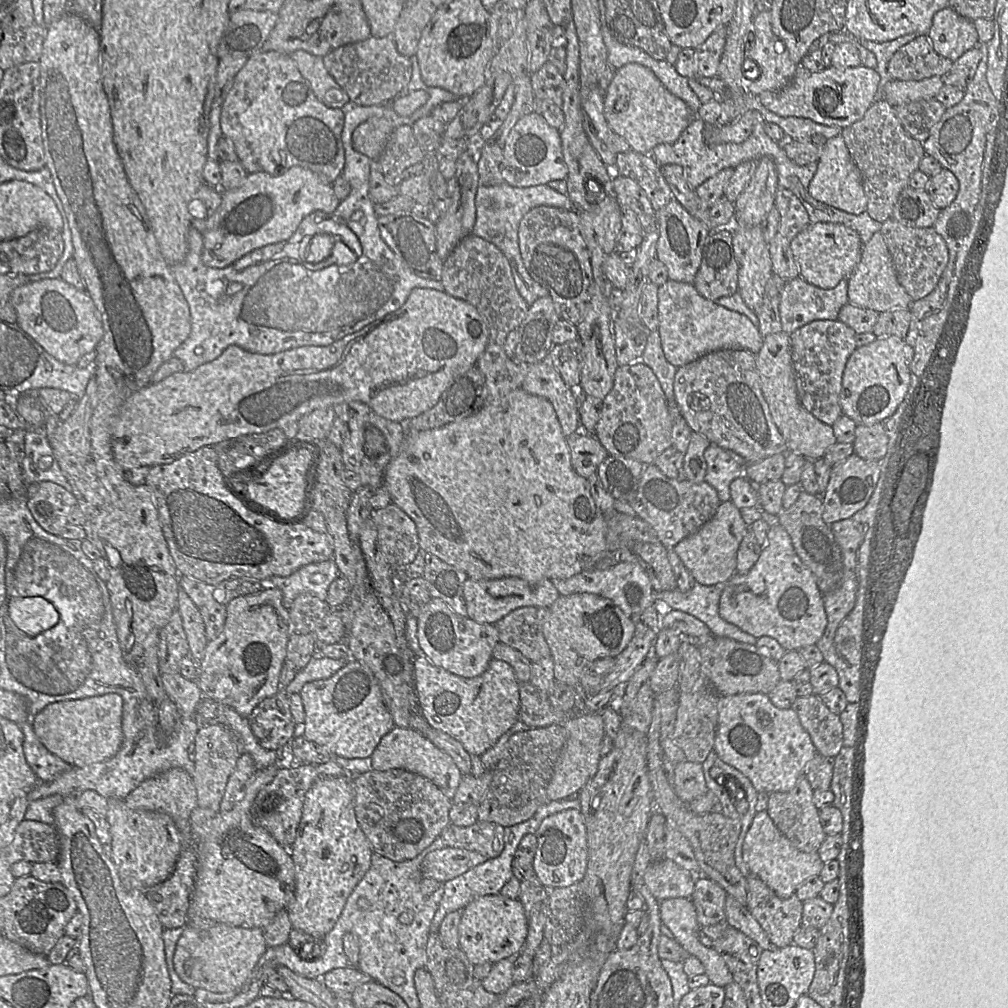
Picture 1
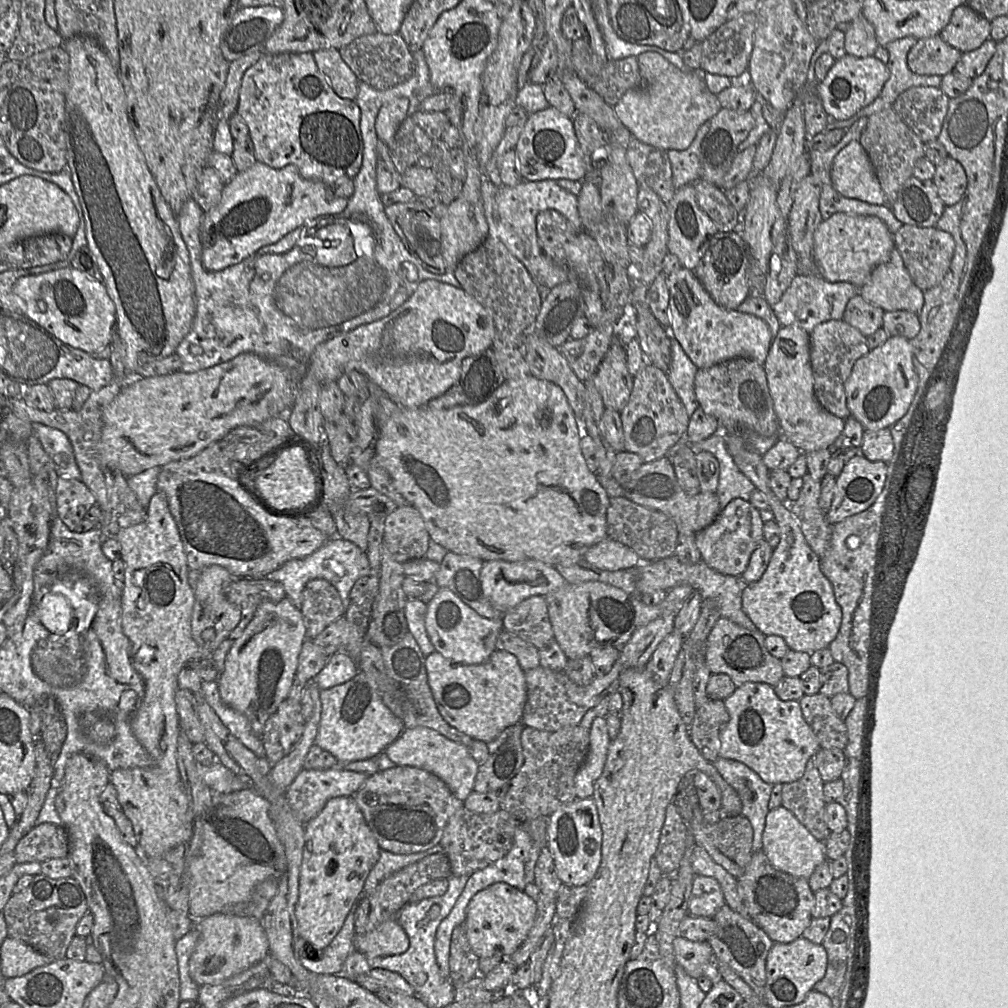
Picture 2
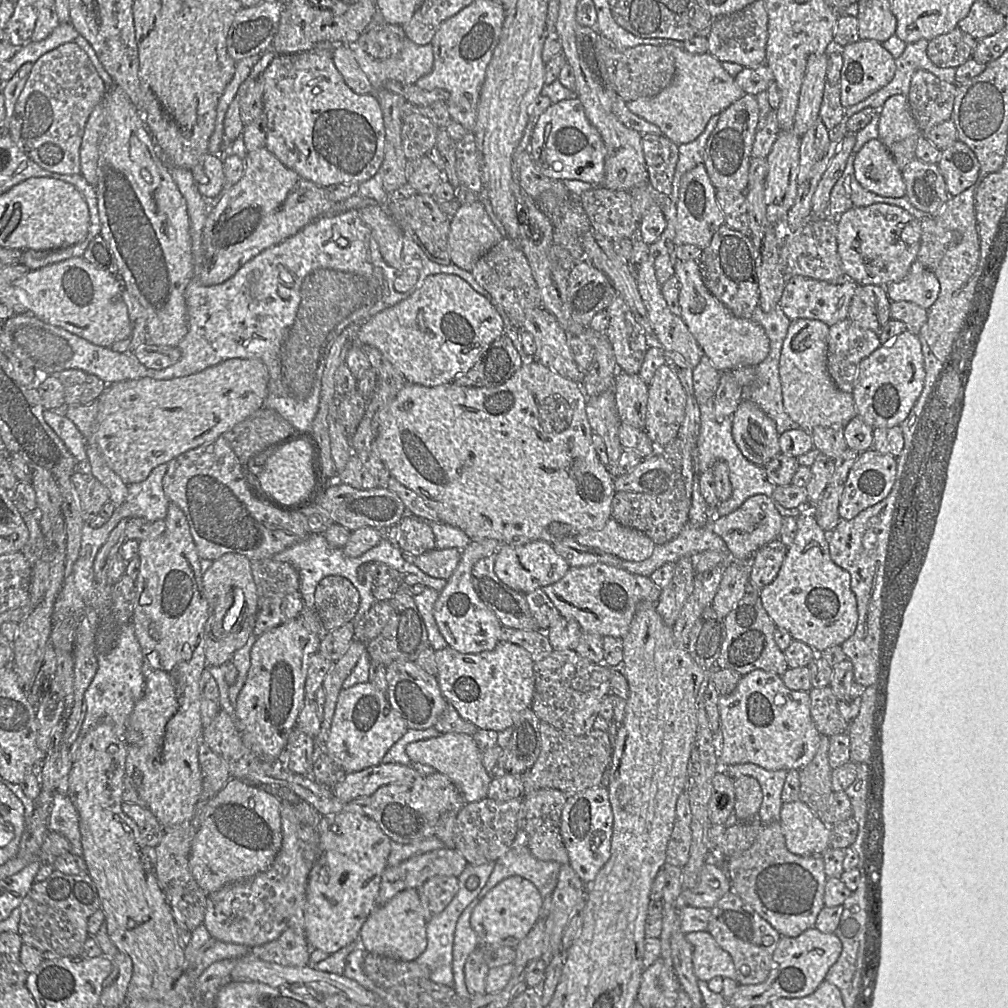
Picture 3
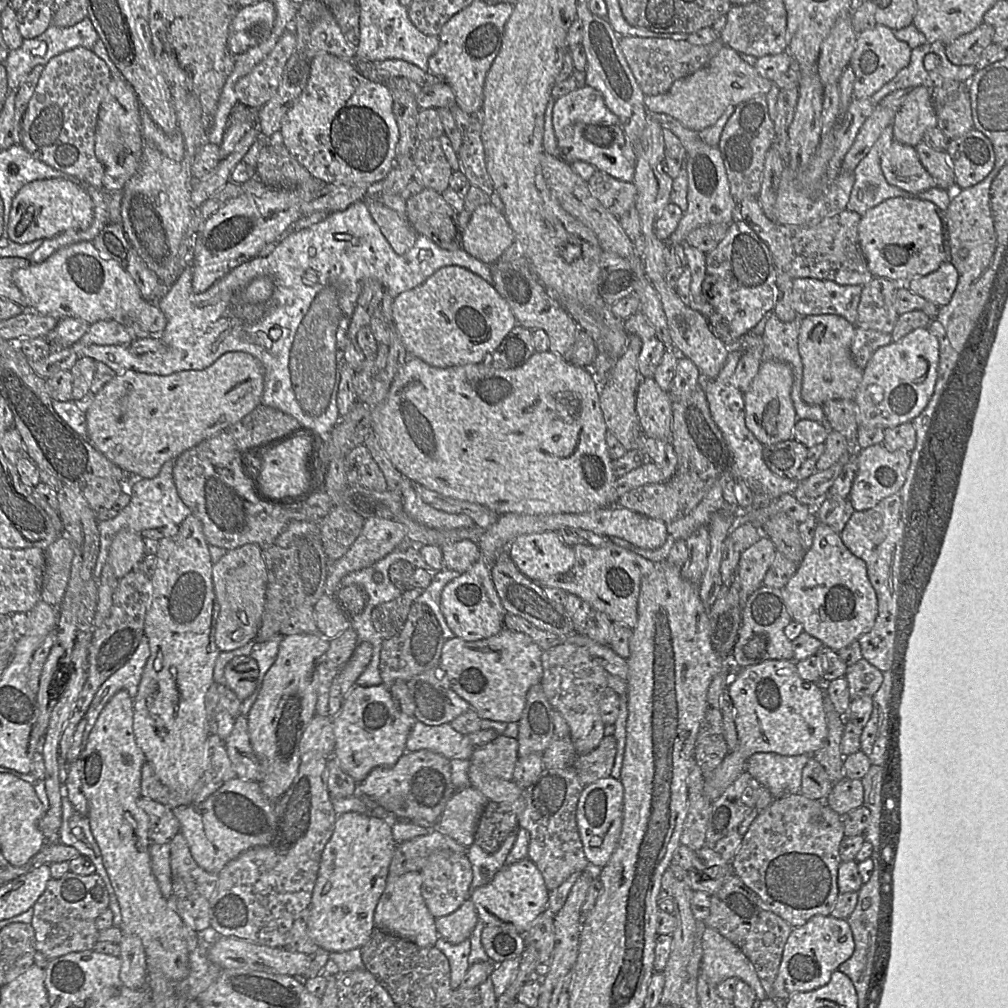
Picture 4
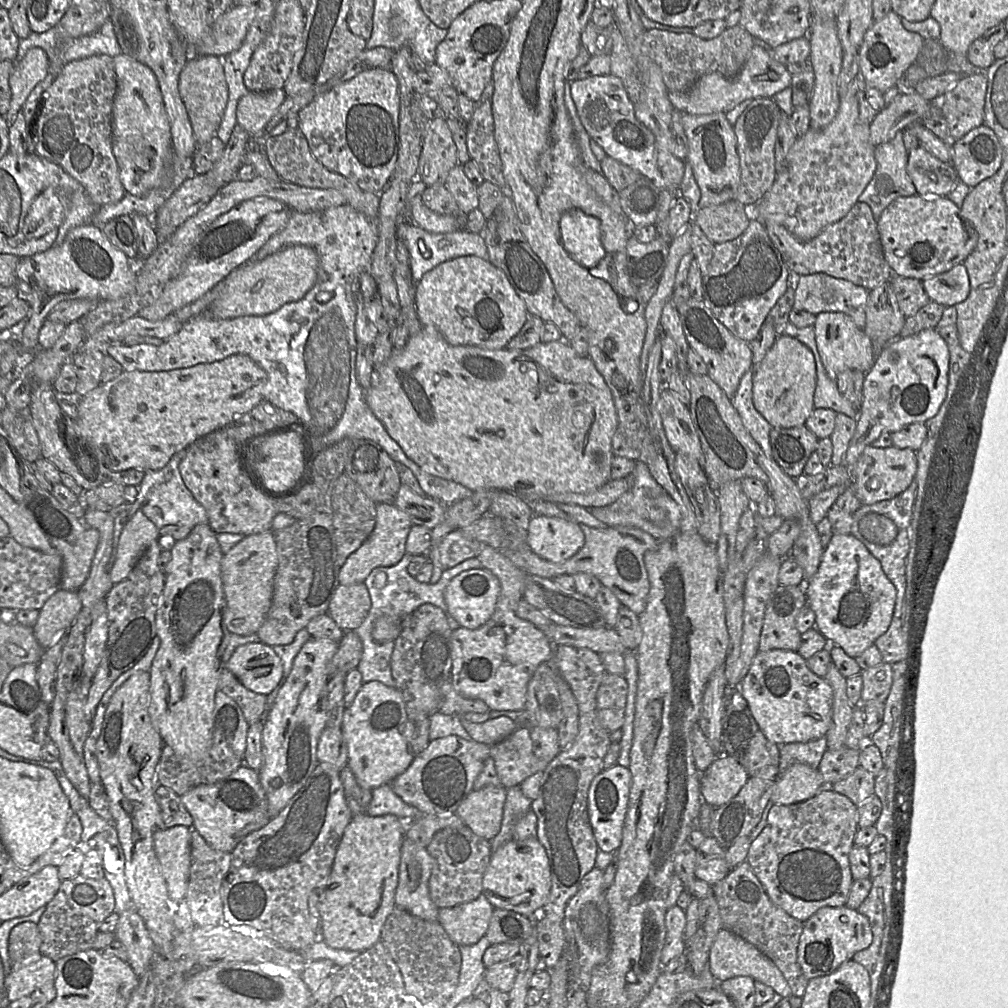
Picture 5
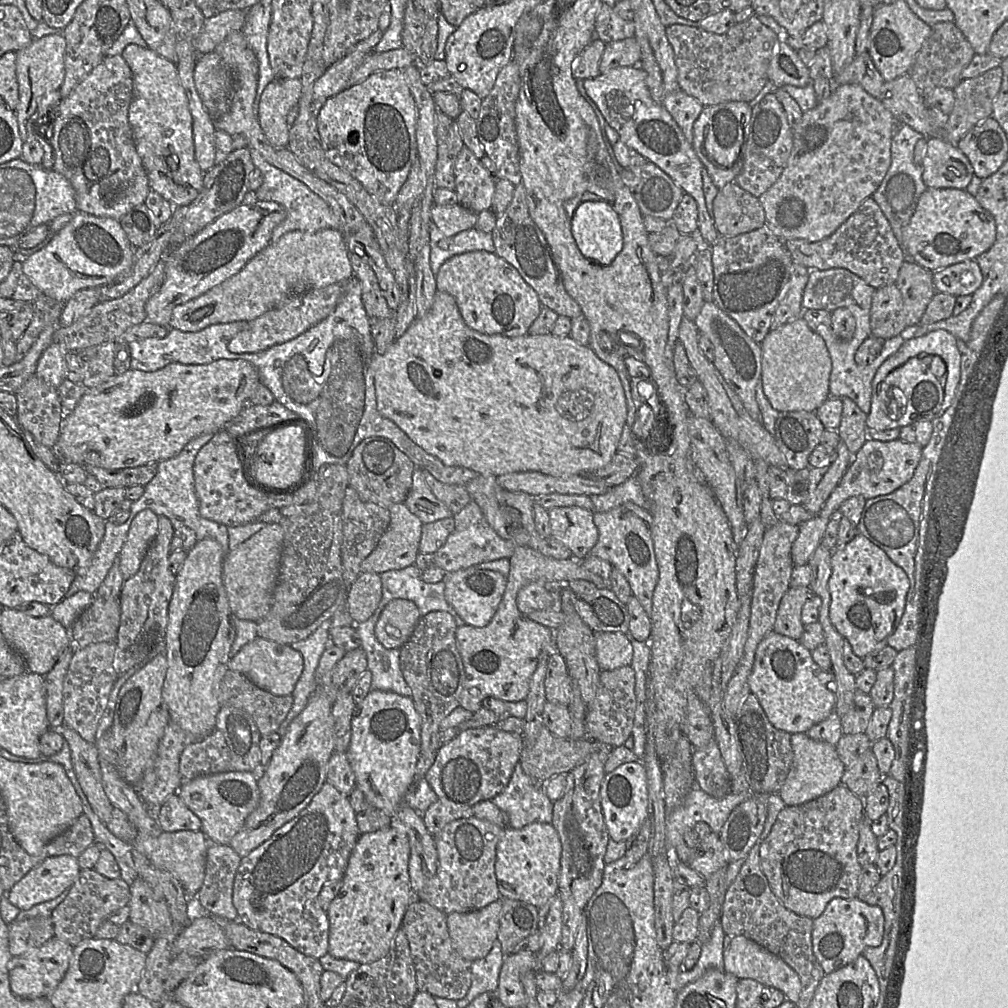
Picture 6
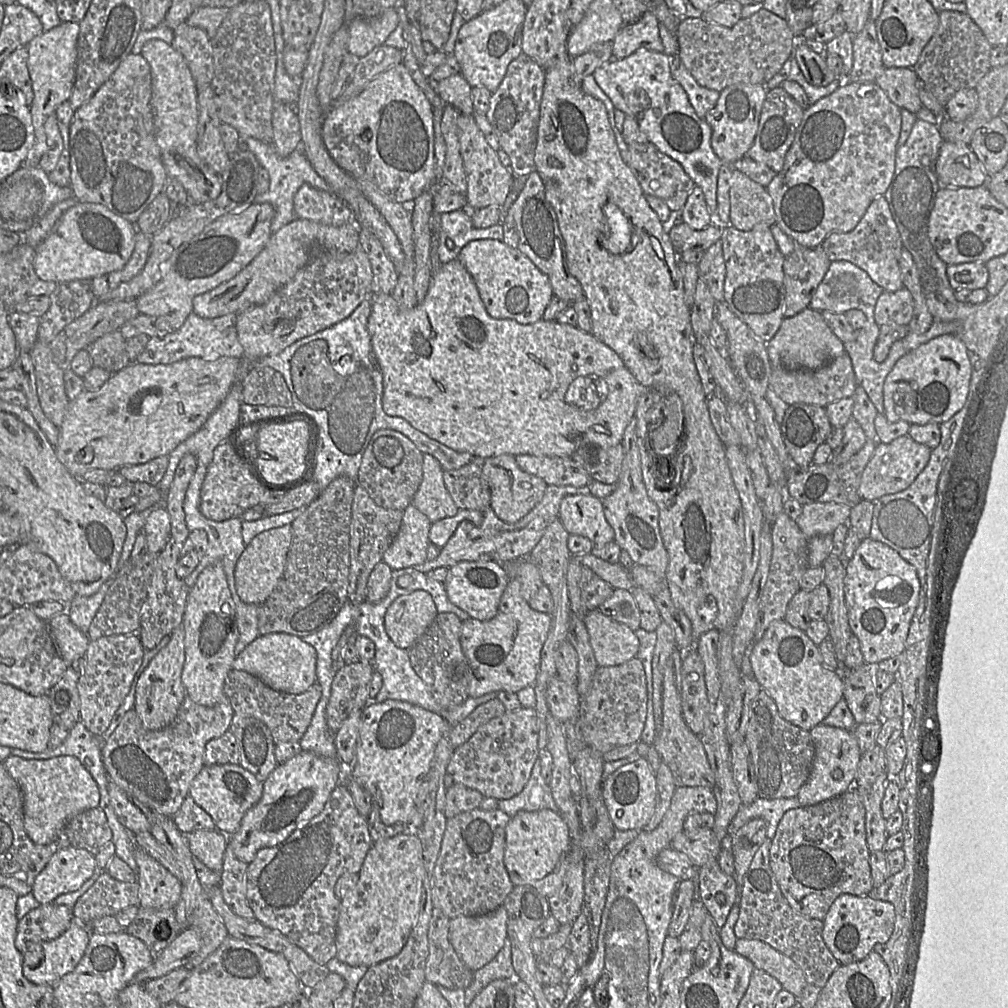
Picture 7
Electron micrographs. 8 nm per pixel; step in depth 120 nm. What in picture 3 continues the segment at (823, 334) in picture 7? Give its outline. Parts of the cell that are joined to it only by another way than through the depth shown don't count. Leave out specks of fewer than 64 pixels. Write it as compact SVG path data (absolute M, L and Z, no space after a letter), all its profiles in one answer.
M743 400L734 413L733 439L742 454L764 467L780 453L776 424L755 402Z

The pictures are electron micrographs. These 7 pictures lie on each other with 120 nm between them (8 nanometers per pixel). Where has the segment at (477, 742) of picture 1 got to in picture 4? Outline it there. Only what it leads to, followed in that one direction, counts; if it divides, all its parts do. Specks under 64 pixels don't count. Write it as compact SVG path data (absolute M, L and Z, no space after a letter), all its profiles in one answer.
M503 627L496 635L477 641L465 641L456 636L447 639L439 667L444 671L450 688L467 701L481 719L511 723L519 721L530 687L540 683L543 674L542 653L540 647L528 635Z

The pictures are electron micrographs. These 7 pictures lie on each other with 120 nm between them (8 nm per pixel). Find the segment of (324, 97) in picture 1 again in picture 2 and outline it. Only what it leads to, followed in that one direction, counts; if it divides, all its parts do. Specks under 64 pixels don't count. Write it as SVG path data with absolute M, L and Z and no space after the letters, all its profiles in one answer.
M327 49L313 53L319 70L331 85L334 92L343 99L355 100L359 81L342 59L339 50Z

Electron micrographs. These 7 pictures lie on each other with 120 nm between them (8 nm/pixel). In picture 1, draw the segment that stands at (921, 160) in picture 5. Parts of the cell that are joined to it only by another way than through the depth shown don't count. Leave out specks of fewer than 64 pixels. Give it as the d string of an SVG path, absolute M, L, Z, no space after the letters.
M841 135L823 143L818 168L809 185L810 195L817 201L849 214L859 215L866 211L867 197L862 185L861 173L852 160Z

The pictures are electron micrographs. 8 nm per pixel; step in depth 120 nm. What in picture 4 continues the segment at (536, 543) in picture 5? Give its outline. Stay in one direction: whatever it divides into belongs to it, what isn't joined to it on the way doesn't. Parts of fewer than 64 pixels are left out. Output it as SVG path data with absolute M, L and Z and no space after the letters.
M555 531L520 535L509 544L508 552L520 572L533 582L565 573L575 562L574 548L565 544Z

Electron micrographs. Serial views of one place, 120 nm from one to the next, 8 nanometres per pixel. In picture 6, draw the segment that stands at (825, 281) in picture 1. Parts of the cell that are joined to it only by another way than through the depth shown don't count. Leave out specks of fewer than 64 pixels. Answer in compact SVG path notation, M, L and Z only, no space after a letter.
M928 188L920 196L911 220L903 231L902 250L905 260L911 260L927 270L936 272L959 262L975 260L977 256L991 248L995 239L994 217L979 204L975 196L963 189Z

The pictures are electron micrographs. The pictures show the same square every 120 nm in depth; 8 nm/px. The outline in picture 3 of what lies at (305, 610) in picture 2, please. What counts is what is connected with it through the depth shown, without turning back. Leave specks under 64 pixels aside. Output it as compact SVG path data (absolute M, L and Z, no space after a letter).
M327 576L316 587L314 610L326 632L351 622L359 604L358 590L344 577Z

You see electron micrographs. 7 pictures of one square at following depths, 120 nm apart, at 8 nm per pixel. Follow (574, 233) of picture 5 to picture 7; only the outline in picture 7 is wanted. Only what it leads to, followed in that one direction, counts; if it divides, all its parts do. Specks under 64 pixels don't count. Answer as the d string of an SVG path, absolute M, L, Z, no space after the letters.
M613 203L605 204L603 213L605 225L600 243L611 254L623 254L631 244L630 221Z

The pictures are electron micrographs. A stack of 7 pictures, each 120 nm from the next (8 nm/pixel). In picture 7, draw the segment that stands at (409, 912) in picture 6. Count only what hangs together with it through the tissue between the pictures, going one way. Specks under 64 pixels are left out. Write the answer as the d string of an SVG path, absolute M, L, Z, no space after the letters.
M434 907L428 928L425 979L448 989L467 989L474 972L462 962L451 945L449 922L450 919Z

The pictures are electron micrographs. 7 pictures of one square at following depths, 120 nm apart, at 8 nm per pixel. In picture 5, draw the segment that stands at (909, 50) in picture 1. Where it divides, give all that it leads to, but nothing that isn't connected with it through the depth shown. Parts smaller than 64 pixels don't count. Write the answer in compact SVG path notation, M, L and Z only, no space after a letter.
M998 23L976 39L967 52L968 61L980 69L987 69L996 60L994 48L1007 36L1004 23Z

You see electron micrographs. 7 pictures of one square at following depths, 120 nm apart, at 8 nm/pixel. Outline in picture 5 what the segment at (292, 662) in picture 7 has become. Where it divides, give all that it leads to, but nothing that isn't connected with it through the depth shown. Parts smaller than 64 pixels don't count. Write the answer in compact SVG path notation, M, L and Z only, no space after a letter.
M262 642L238 647L225 667L249 690L269 695L284 682L283 663L274 648Z

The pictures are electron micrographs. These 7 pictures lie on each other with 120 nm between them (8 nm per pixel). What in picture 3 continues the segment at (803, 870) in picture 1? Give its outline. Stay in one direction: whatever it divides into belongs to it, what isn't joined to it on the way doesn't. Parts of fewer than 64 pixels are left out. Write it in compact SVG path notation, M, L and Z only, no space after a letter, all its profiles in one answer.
M803 802L782 806L779 823L787 849L796 855L822 855L830 847L832 825L819 819Z

